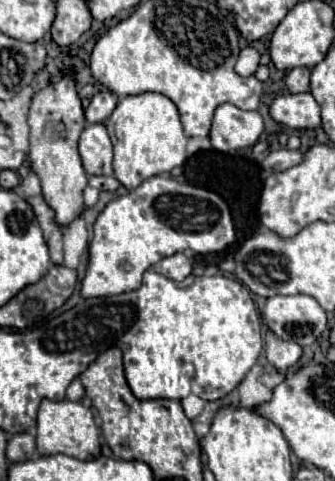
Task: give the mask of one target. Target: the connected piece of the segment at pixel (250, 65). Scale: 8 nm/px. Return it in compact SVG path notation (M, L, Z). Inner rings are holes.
M246 46L240 50L240 56L238 56L238 62L236 62L236 72L240 72L240 76L250 76L256 72L260 64L260 54L256 48L252 46Z

